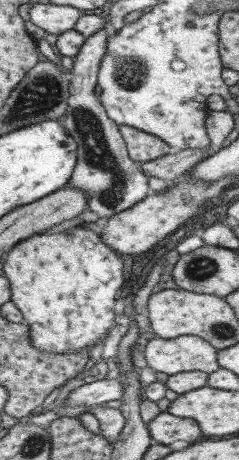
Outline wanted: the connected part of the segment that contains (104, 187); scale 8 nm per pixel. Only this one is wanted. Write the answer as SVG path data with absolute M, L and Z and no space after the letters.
M108 16L105 18L106 26L87 36L72 60L73 67L68 70L70 78L67 108L61 120L62 126L75 141L78 156L75 158L75 166L67 180L67 186L81 189L87 195L87 208L95 212L102 221L121 210L131 208L151 193L146 176L139 170L139 164L128 157L118 126L107 117L105 109L93 91L97 82L98 65L107 48L105 41L111 32Z

